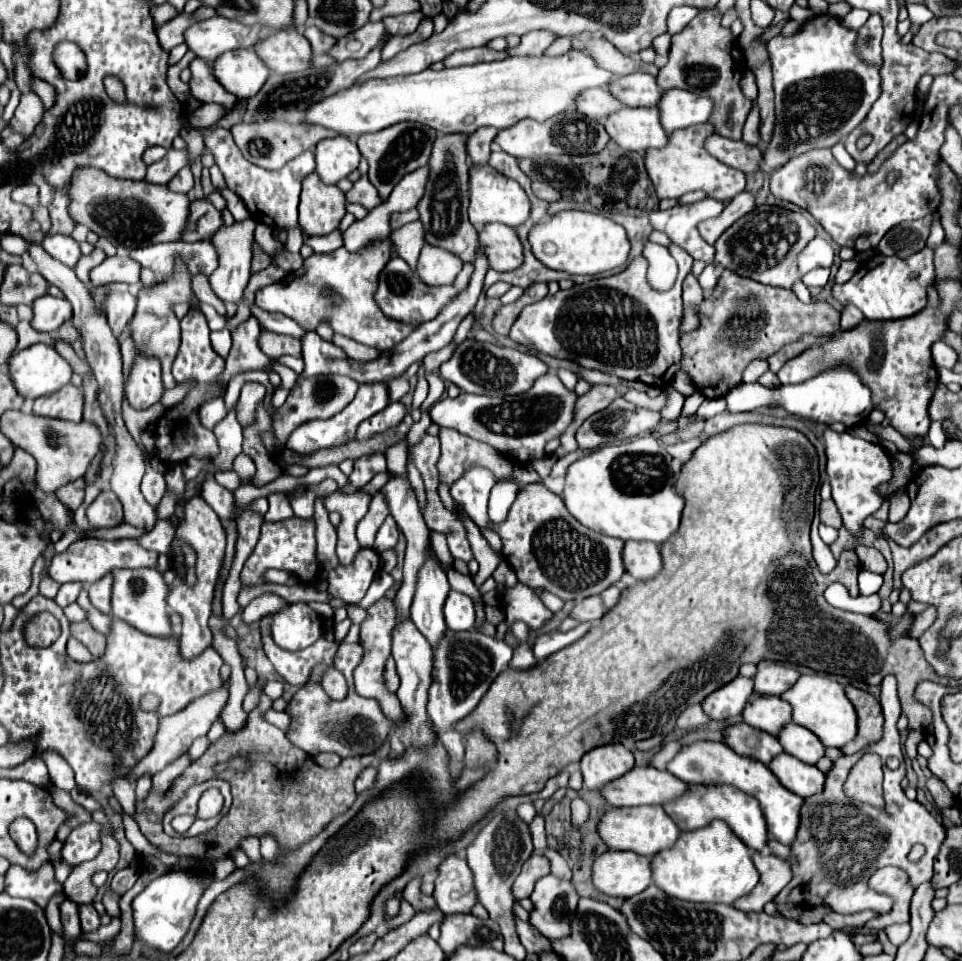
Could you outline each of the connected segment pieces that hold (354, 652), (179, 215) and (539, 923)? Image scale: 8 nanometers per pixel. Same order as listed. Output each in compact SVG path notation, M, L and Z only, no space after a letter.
M342 643L336 653L336 667L346 675L346 679L354 679L354 669L360 665L364 649L360 643Z
M76 167L68 183L70 217L76 223L88 225L100 237L110 239L116 247L144 247L164 241L178 241L186 225L190 199L184 193L174 193L166 185L148 181L116 179L96 167Z
M546 875L536 883L532 893L534 911L530 923L548 939L562 939L570 935L570 923L578 907L578 893L572 883L554 875Z

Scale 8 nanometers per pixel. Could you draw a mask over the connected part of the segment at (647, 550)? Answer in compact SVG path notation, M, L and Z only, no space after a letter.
M626 541L622 549L626 571L636 581L648 581L662 569L660 547L652 541Z

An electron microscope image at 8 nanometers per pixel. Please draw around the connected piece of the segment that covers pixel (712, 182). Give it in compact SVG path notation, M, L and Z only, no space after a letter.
M700 123L692 125L686 129L678 129L670 133L670 141L662 149L650 149L644 155L644 165L650 175L650 181L654 183L656 195L660 199L672 199L672 197L682 197L684 193L690 193L692 189L702 189L710 197L718 201L730 201L734 195L744 191L746 179L742 171L736 171L732 167L726 167L718 159L714 159L706 149L704 149L704 139L714 133L710 123Z

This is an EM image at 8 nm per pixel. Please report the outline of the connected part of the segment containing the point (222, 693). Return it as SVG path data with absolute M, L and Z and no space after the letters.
M224 685L224 687L214 689L214 691L210 691L210 693L202 695L202 697L196 697L196 699L194 699L188 707L184 707L182 711L178 711L178 713L174 713L174 715L170 715L170 717L160 719L160 727L158 727L158 733L156 733L152 751L134 767L134 771L130 773L130 777L132 777L132 779L138 779L138 777L144 775L144 773L154 775L154 773L162 771L162 767L166 767L168 763L172 763L176 757L180 757L180 755L192 745L192 741L194 741L196 737L202 737L202 735L208 733L210 725L220 717L220 713L222 713L226 701L228 701L228 687Z

